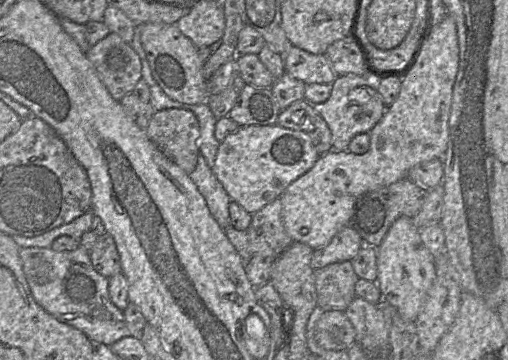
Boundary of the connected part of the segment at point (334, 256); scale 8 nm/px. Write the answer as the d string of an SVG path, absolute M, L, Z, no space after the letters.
M344 226L322 248L313 250L311 267L319 269L331 263L351 261L363 246L360 235L349 226Z

